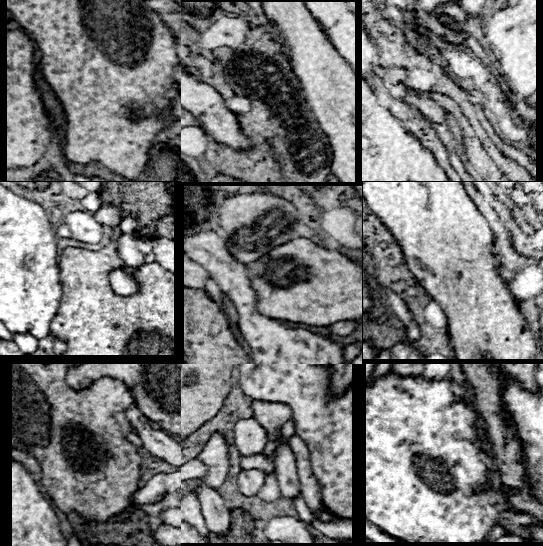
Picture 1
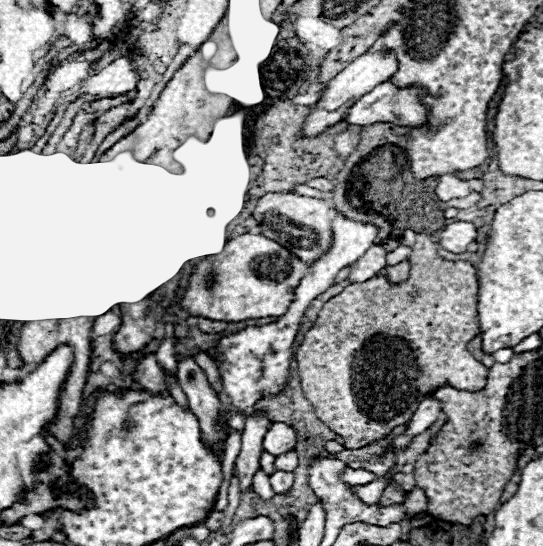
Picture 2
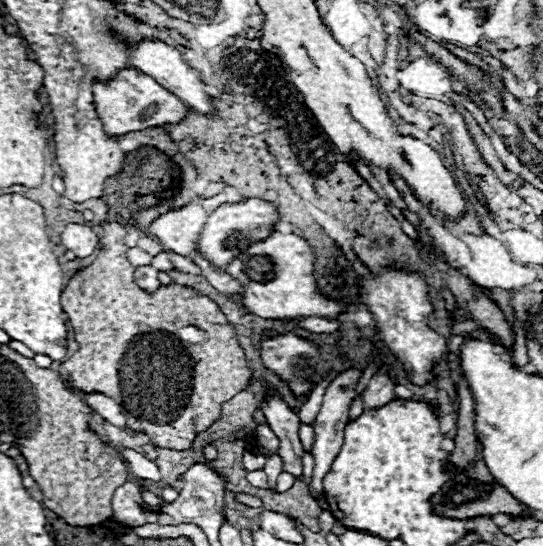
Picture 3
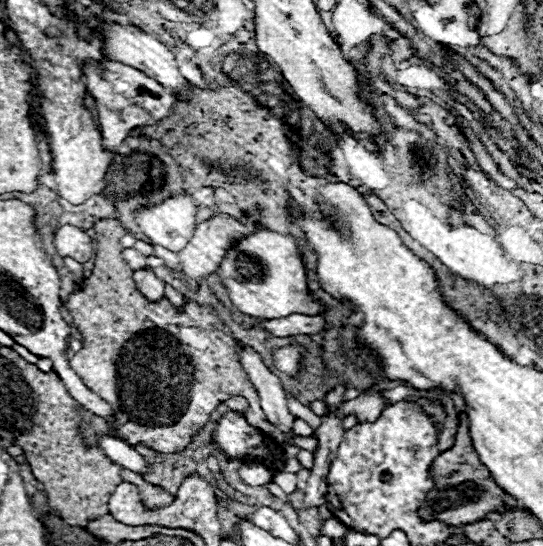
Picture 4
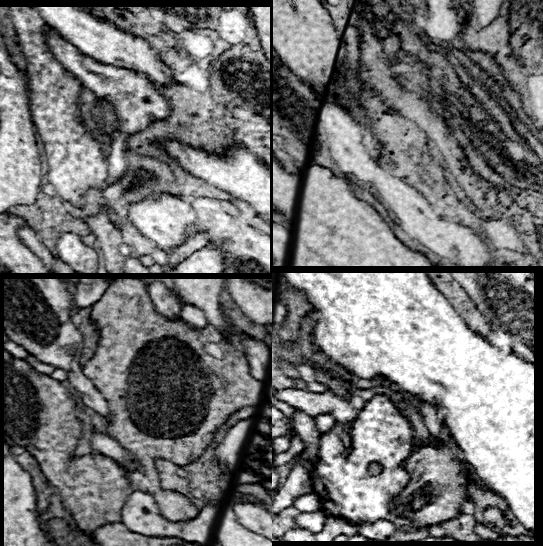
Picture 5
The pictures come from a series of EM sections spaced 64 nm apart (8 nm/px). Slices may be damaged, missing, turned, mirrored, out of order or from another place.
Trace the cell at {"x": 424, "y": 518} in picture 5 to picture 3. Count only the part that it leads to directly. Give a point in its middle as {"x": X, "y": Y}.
{"x": 476, "y": 493}

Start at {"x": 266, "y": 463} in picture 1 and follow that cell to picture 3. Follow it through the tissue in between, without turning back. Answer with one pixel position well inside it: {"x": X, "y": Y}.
{"x": 253, "y": 461}

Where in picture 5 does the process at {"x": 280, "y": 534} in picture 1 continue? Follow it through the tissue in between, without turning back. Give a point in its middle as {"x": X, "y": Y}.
{"x": 253, "y": 517}

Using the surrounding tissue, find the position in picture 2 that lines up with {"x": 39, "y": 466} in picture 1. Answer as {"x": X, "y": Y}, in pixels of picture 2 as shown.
{"x": 514, "y": 466}

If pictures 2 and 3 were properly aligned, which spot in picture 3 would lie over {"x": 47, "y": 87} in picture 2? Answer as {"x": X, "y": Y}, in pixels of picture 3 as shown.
{"x": 495, "y": 87}

